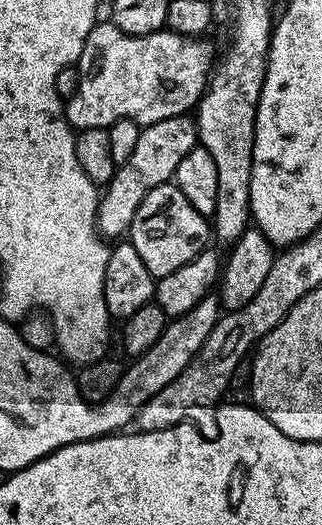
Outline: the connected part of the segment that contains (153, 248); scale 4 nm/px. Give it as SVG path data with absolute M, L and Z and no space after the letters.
M172 181L159 184L143 196L143 204L135 212L135 220L131 220L127 240L139 252L143 264L147 264L147 272L151 272L154 280L163 276L171 276L178 268L183 268L187 260L195 260L199 252L207 249L211 242L211 222L206 215L195 212L191 208L191 200L179 192Z

